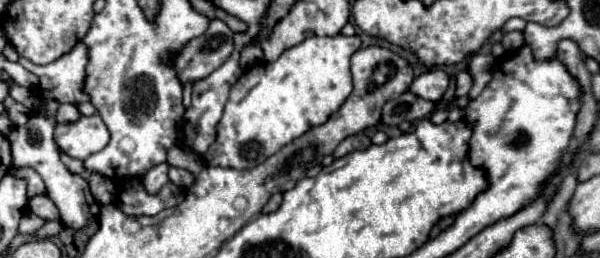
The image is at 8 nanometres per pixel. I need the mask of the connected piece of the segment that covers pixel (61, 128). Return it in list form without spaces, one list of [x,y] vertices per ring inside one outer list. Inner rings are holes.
[[[98,115],[80,117],[76,123],[58,125],[54,135],[58,149],[74,159],[86,159],[88,155],[104,149],[110,139],[108,127]]]

